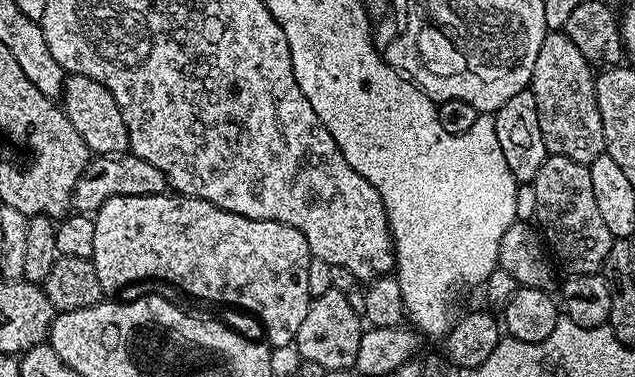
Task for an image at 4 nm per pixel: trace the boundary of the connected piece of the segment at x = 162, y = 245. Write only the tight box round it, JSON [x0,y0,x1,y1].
[91,192,313,347]

